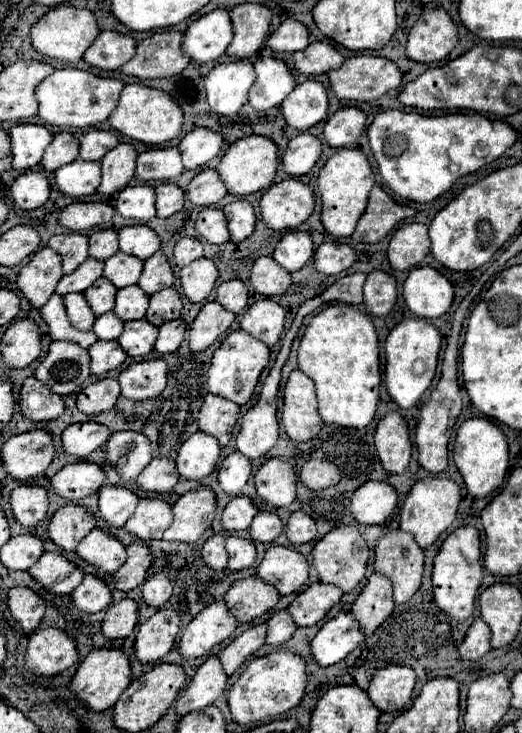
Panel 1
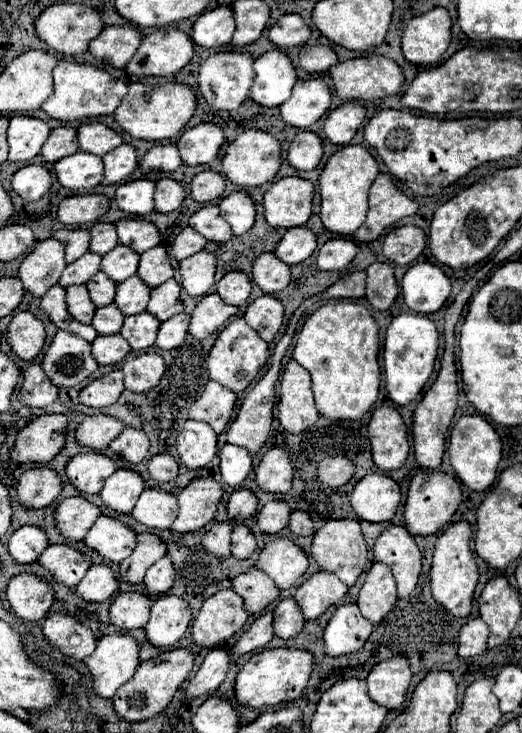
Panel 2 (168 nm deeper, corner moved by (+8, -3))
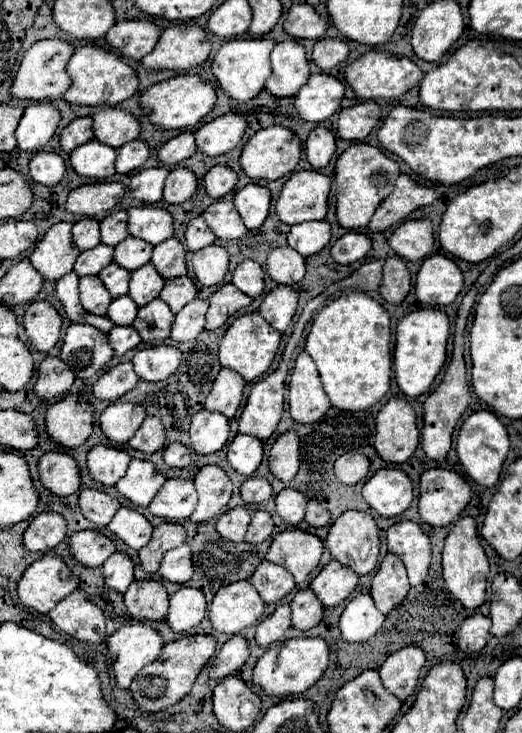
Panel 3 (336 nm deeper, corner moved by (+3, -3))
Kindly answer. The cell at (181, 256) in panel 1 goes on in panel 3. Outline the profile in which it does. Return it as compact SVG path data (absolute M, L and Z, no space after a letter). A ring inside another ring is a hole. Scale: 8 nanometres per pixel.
M197 216L197 218L193 218L187 224L187 230L185 230L185 246L189 248L189 252L197 252L197 250L213 244L215 240L217 240L217 236L213 236L213 232L205 224L203 216Z

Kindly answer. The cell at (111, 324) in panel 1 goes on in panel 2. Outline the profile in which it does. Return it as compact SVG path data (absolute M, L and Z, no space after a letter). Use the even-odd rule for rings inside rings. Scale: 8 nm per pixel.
M110 304L106 308L96 310L92 326L100 336L110 336L110 334L118 334L118 330L122 328L122 322L124 322L122 312L114 304Z

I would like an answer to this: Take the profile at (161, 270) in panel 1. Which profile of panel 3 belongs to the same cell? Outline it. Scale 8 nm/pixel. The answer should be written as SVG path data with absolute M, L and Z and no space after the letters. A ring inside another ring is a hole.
M175 236L161 242L159 246L155 246L153 250L153 258L151 262L155 264L157 272L163 278L177 278L187 274L187 262L185 262L185 246L181 244L181 240L177 240Z

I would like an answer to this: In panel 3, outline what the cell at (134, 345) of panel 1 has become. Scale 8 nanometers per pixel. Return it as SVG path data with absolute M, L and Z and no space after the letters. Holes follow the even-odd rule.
M151 300L149 304L141 306L133 326L141 334L143 342L163 342L171 334L175 314L163 300Z

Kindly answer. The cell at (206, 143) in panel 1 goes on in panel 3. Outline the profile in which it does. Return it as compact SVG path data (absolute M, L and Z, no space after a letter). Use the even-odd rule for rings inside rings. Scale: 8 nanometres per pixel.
M225 114L197 130L197 148L207 156L217 156L233 150L247 130L247 120L239 114Z

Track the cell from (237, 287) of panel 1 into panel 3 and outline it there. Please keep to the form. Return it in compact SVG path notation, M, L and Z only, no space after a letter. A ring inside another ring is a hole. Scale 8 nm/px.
M243 260L235 272L233 272L233 280L231 280L241 292L245 292L251 298L257 298L259 294L263 294L265 288L265 272L263 268L253 262L253 260Z

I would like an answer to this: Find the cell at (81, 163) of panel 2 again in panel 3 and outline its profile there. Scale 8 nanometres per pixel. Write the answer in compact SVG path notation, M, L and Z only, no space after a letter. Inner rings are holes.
M91 140L71 152L71 166L79 176L105 180L115 174L115 158L117 158L115 148Z

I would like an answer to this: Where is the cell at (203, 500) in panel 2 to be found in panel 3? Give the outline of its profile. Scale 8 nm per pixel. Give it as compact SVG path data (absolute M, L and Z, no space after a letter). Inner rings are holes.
M203 466L195 476L195 490L199 494L199 504L191 514L191 520L205 522L219 516L229 504L233 482L223 468Z

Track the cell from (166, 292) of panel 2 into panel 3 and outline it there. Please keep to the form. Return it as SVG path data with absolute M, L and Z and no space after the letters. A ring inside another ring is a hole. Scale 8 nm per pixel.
M179 276L173 280L167 280L161 290L161 300L167 302L167 306L177 314L187 302L191 302L197 296L197 286L189 276Z

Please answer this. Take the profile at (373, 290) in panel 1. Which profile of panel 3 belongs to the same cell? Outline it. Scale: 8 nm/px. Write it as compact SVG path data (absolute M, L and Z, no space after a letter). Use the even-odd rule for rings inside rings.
M399 256L387 258L383 268L383 284L379 288L381 296L391 304L399 304L405 300L409 290L411 290L411 272L407 268L407 262L401 260Z

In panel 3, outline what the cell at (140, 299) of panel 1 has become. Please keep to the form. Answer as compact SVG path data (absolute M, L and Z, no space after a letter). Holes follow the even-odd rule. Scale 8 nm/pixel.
M149 262L149 264L131 272L129 296L137 302L137 306L145 306L159 296L163 284L165 284L165 278Z

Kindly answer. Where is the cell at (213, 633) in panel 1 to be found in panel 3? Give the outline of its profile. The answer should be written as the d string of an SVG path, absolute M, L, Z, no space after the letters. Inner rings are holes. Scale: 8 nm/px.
M249 580L219 588L209 604L209 618L215 630L239 634L263 616L265 602Z

